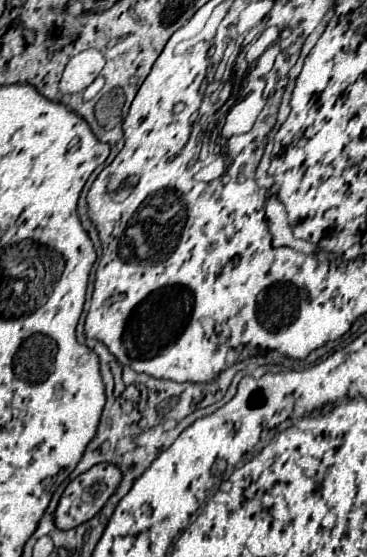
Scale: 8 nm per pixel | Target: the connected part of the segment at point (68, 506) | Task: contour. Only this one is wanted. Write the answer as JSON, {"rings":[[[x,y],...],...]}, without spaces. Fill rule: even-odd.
{"rings":[[[96,464],[72,480],[56,508],[56,526],[74,528],[94,518],[118,488],[122,472],[114,464]]]}

